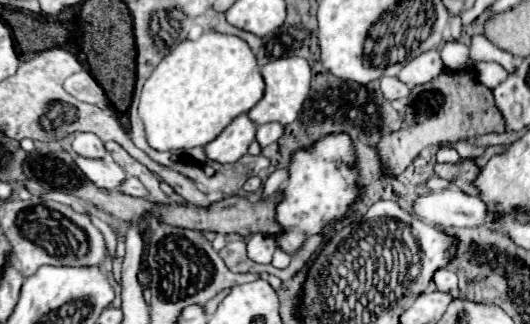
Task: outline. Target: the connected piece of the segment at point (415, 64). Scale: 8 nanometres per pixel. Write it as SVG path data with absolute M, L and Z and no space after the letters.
M428 50L420 54L418 58L410 60L398 74L398 80L402 80L406 86L418 86L418 84L428 84L434 80L440 72L444 70L442 58L438 50Z

